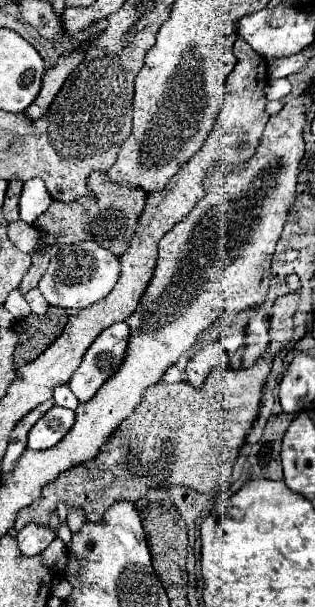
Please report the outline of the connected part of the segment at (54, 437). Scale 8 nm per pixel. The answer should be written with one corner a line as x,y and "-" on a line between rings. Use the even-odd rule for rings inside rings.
51,407
29,431
29,449
49,449
57,445
73,427
75,413
65,407

